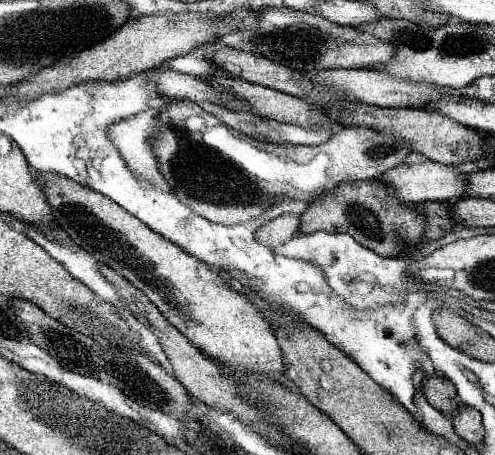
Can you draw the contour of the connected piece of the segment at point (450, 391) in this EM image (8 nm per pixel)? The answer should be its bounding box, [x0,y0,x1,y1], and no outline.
[424,376,458,414]

